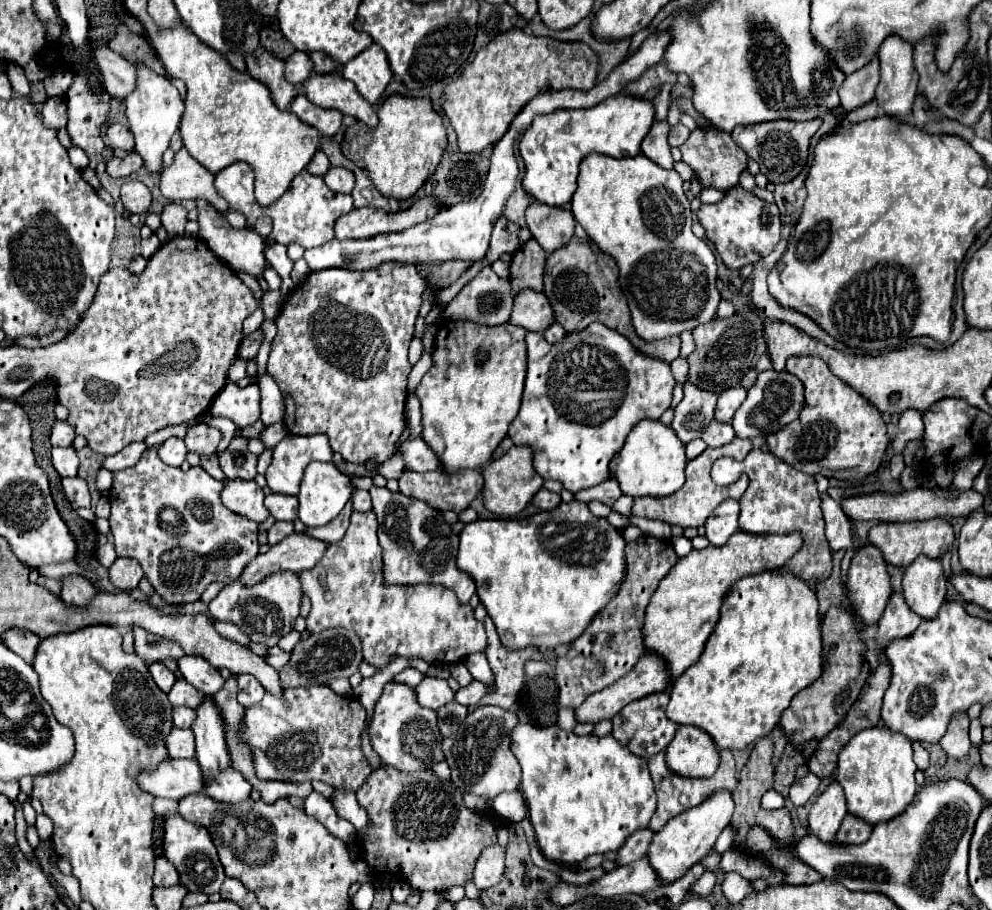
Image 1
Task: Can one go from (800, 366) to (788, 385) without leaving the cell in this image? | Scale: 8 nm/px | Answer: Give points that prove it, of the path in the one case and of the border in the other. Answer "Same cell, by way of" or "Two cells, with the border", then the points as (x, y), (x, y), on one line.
Two cells, with the border (766, 437), (776, 434), (780, 429), (793, 423), (799, 417), (800, 411), (804, 406), (804, 384), (798, 377), (785, 370)

